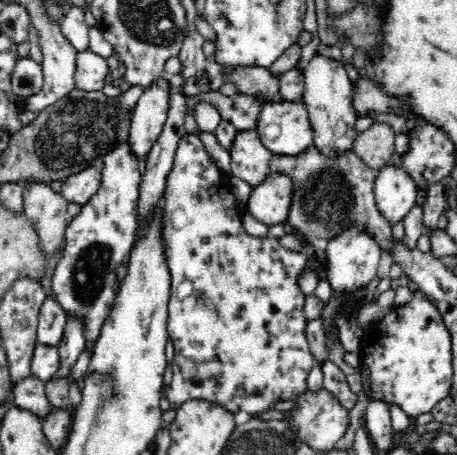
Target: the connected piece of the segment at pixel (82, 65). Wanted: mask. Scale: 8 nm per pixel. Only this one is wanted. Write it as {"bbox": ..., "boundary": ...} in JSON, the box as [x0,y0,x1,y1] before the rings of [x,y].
{"bbox":[76,51,109,92],"boundary":[[[82,51],[76,55],[76,87],[86,92],[99,92],[105,87],[105,77],[109,75],[109,65],[105,58],[94,52]]]}

